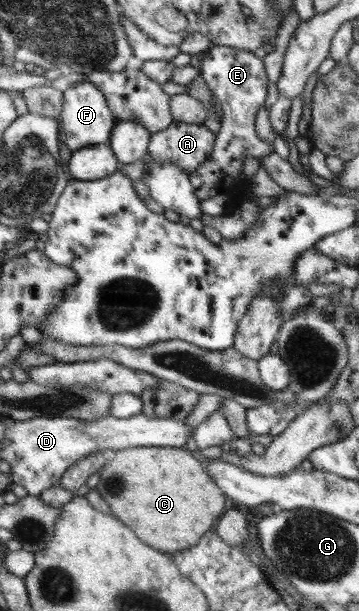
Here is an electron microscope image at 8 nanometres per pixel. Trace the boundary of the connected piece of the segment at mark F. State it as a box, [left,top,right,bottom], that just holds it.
[60,81,116,154]

